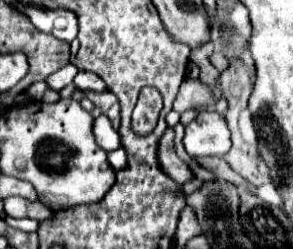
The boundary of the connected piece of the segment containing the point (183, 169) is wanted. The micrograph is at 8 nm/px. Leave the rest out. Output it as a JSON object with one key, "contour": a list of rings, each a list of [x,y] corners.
{"contour":[[[167,128],[167,132],[163,134],[161,142],[159,142],[159,162],[163,166],[163,172],[167,172],[177,184],[185,184],[189,182],[195,174],[189,168],[189,164],[185,164],[173,148],[173,128]]]}

